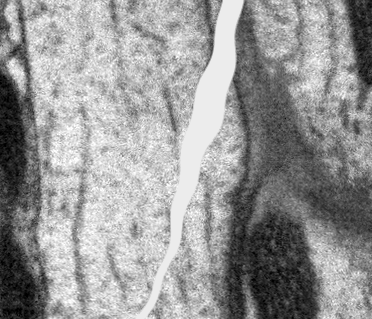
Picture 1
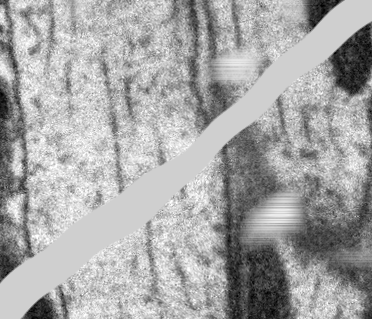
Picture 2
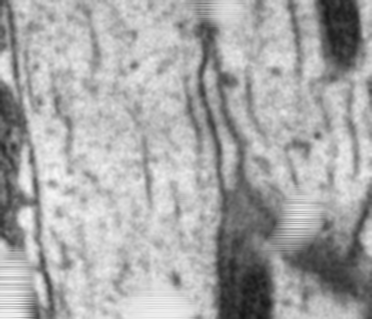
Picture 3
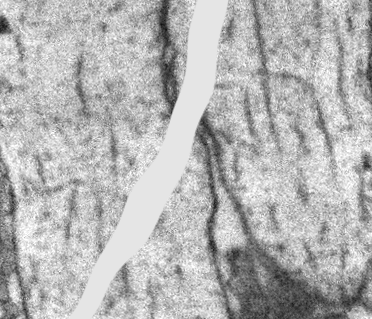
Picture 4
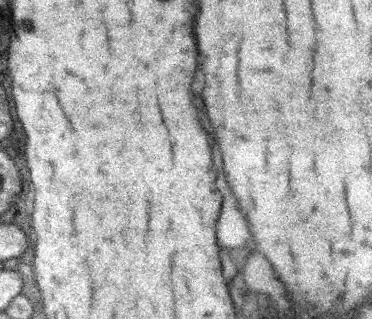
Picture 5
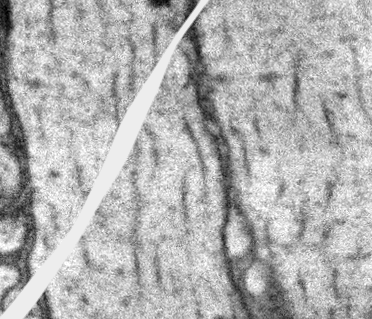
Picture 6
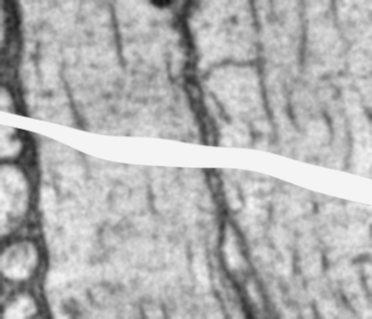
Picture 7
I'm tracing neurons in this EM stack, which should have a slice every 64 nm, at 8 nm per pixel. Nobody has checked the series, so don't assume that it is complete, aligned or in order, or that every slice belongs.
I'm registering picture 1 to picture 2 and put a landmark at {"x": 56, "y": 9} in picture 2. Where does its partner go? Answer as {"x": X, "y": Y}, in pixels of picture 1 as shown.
{"x": 68, "y": 9}

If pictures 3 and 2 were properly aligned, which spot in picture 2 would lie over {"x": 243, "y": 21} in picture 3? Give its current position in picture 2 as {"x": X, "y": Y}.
{"x": 234, "y": 11}

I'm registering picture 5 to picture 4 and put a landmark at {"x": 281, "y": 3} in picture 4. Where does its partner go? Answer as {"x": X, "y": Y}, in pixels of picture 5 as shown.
{"x": 299, "y": 4}

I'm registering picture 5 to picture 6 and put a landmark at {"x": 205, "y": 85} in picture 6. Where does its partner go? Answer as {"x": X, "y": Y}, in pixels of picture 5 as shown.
{"x": 196, "y": 79}

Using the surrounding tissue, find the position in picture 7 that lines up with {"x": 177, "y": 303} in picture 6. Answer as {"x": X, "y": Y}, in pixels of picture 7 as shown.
{"x": 180, "y": 318}

